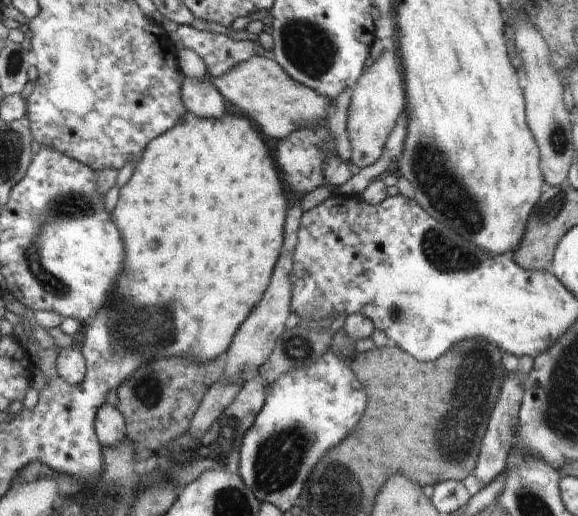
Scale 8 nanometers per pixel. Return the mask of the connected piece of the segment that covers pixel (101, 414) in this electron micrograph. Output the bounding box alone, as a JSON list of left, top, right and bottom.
[94,402,126,448]

